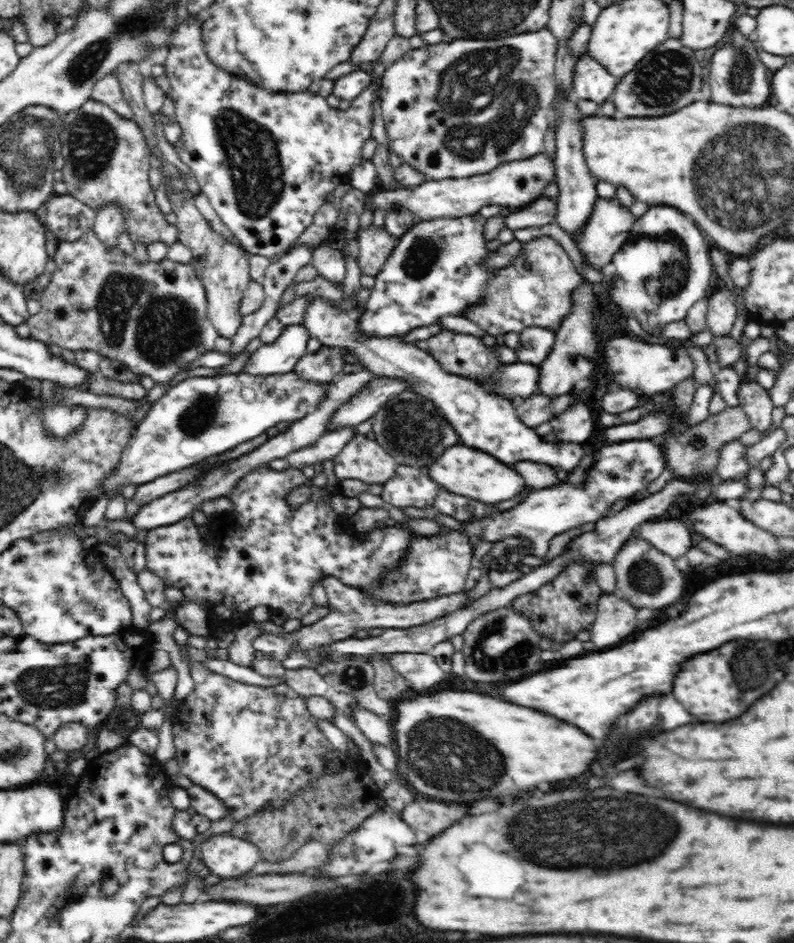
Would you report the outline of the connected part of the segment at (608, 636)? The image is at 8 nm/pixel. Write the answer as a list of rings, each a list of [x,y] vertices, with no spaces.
[[[602,593],[597,602],[596,620],[589,628],[590,638],[598,648],[608,648],[624,642],[638,622],[638,609],[614,593]]]

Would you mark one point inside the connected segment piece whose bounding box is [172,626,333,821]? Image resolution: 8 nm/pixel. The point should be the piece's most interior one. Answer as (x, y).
(253, 747)

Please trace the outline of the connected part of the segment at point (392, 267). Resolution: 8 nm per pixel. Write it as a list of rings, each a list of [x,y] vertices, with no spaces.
[[[479,212],[475,215],[466,215],[459,217],[438,217],[430,220],[419,220],[414,223],[398,240],[397,245],[392,249],[390,256],[386,259],[380,274],[374,277],[374,286],[372,286],[370,296],[364,306],[363,313],[357,318],[358,329],[368,335],[368,337],[376,338],[387,338],[387,337],[398,337],[400,338],[403,334],[412,332],[416,328],[422,328],[422,326],[428,326],[434,323],[438,323],[440,318],[444,316],[461,316],[464,310],[472,306],[478,306],[482,304],[484,300],[484,294],[486,294],[486,288],[488,288],[488,282],[490,278],[496,274],[496,269],[490,269],[486,262],[488,262],[488,252],[491,252],[491,247],[488,242],[486,242],[486,237],[484,237],[484,226],[487,219],[485,219]]]

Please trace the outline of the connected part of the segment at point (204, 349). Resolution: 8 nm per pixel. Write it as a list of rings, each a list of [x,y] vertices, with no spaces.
[[[93,230],[86,232],[86,234],[82,235],[82,238],[78,238],[78,240],[74,240],[74,242],[59,241],[57,243],[56,252],[52,254],[52,259],[56,268],[52,273],[48,286],[41,292],[41,297],[39,299],[42,303],[42,308],[38,314],[30,315],[30,318],[27,320],[28,327],[30,327],[29,338],[40,340],[46,346],[56,344],[65,350],[92,350],[98,352],[103,358],[119,361],[130,371],[140,376],[149,376],[155,384],[174,382],[175,379],[181,377],[182,371],[194,363],[194,360],[197,360],[200,356],[208,352],[214,351],[215,340],[219,335],[212,321],[208,318],[206,291],[204,290],[204,285],[202,281],[200,281],[199,276],[196,275],[196,271],[191,262],[181,264],[173,262],[165,257],[159,263],[153,262],[152,260],[146,261],[143,264],[138,263],[132,253],[124,253],[118,245],[113,246],[111,249],[106,247],[106,245],[98,239],[98,235]]]

